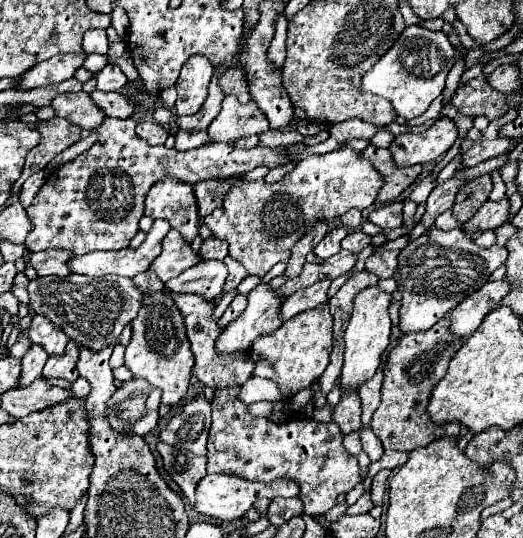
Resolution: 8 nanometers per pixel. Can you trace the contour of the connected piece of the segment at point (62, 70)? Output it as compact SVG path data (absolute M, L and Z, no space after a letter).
M85 52L83 54L61 54L61 56L53 56L51 60L45 60L41 64L37 64L35 68L31 68L29 72L25 72L19 78L19 86L17 88L37 88L37 86L45 86L45 84L57 84L63 80L69 80L75 76L77 68L83 66L85 60Z

